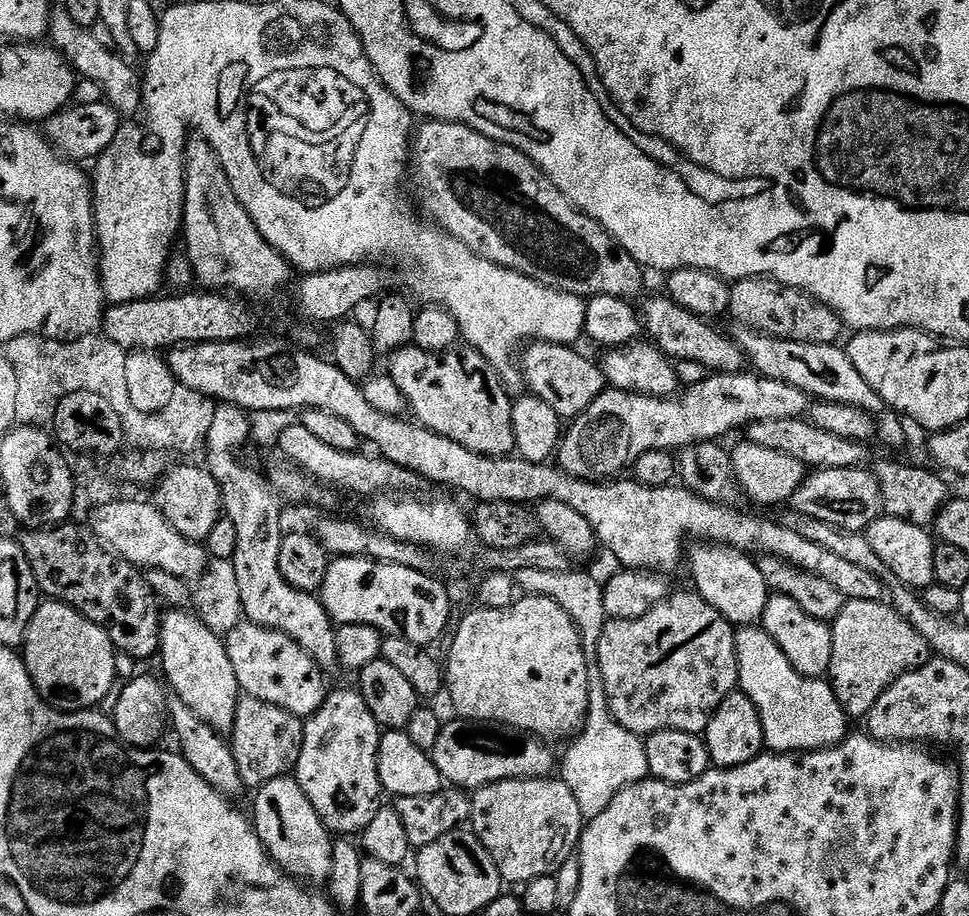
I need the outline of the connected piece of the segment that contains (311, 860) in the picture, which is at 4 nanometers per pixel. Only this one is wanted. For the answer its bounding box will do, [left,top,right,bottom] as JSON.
[254,778,333,881]

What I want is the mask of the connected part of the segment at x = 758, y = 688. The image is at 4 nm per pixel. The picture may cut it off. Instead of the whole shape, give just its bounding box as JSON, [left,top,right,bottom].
[743,626,849,754]

